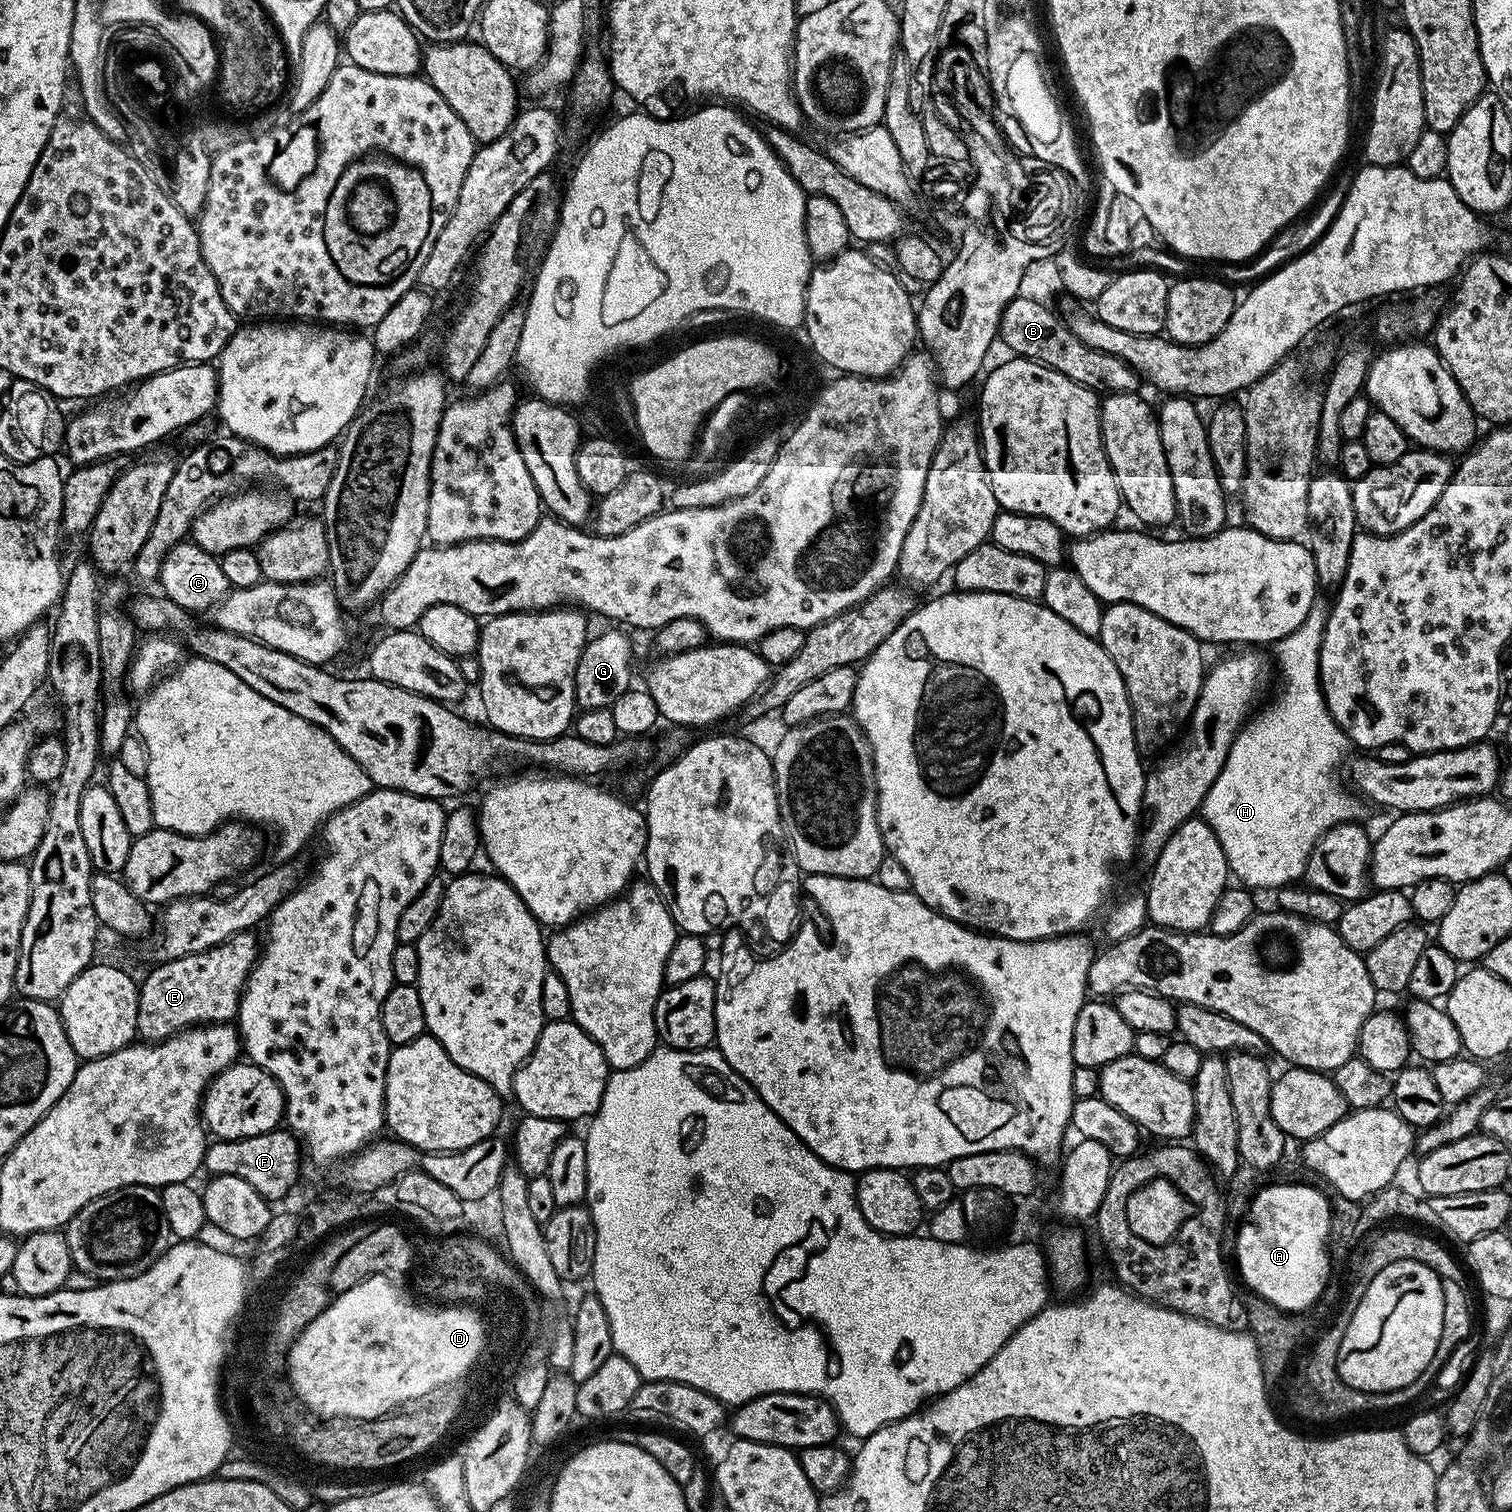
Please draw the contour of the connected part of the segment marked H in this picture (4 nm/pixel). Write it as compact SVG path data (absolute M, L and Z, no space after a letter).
M1316 599L1310 606L1310 612L1306 614L1306 622L1302 622L1302 626L1298 626L1298 630L1286 634L1286 638L1276 641L1274 645L1274 651L1276 651L1274 668L1278 673L1278 680L1280 676L1280 693L1277 694L1276 700L1270 701L1260 713L1257 711L1241 728L1240 733L1236 735L1234 742L1230 746L1230 754L1226 754L1226 762L1222 766L1214 786L1210 786L1210 790L1204 799L1202 819L1208 823L1210 830L1214 830L1214 834L1222 846L1222 854L1226 854L1229 873L1235 879L1237 876L1240 879L1237 881L1249 890L1257 890L1256 888L1279 890L1293 882L1299 881L1303 877L1304 868L1308 864L1310 854L1314 850L1314 846L1322 838L1322 834L1326 834L1326 830L1330 830L1339 824L1351 824L1359 821L1361 819L1360 815L1363 814L1364 807L1366 807L1365 801L1355 791L1349 790L1347 787L1344 789L1340 785L1339 778L1336 777L1336 767L1343 762L1344 755L1347 754L1348 748L1350 749L1350 741L1348 735L1338 726L1338 722L1334 722L1334 718L1326 706L1324 695L1320 689L1320 647L1322 646L1324 627L1328 621L1329 611L1329 605L1327 603L1323 604L1323 599Z

